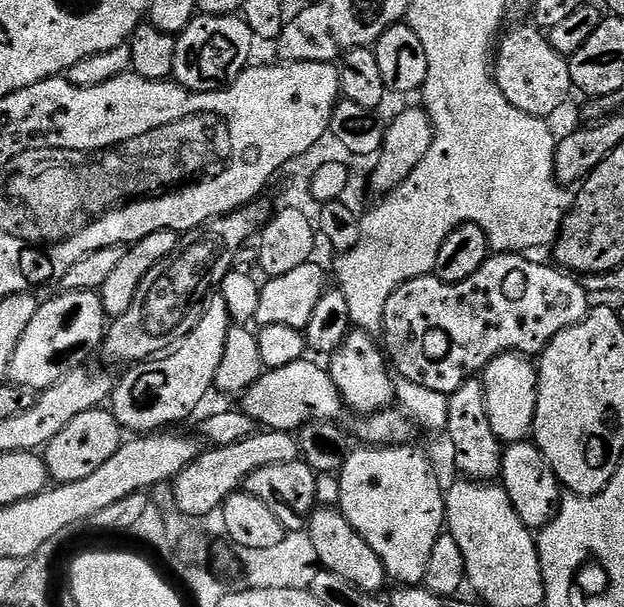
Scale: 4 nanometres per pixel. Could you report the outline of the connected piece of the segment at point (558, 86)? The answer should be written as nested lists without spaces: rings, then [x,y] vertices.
[[[533,24],[518,26],[511,34],[503,33],[496,46],[496,61],[492,73],[500,92],[520,112],[528,112],[537,118],[549,119],[572,94],[570,64],[567,55],[552,48],[549,37]]]

